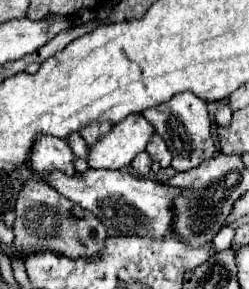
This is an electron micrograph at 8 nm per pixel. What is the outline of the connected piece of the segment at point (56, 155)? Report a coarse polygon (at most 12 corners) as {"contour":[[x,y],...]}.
{"contour":[[38,134],[30,164],[44,180],[52,170],[74,174],[74,154],[62,138]]}

